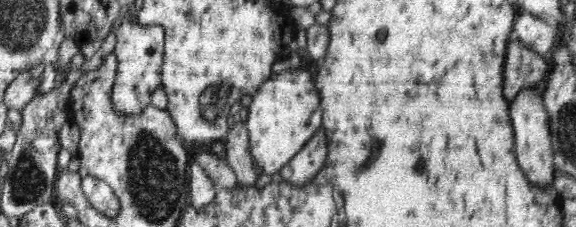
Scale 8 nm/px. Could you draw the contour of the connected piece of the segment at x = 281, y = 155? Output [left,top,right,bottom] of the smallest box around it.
[245,69,322,175]

